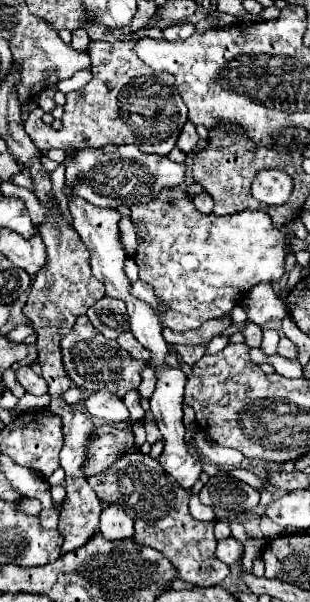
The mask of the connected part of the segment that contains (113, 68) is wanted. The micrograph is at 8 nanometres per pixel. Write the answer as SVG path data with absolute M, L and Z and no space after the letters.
M135 38L135 40L129 40L129 42L115 42L115 44L109 44L109 42L91 42L89 44L89 56L91 56L91 62L93 62L93 66L91 66L91 74L93 74L93 80L83 88L83 90L77 90L77 92L69 92L67 94L67 104L65 104L65 114L63 114L63 130L53 130L51 126L47 126L47 124L43 124L42 117L44 115L44 111L41 108L35 108L25 122L25 132L29 134L29 138L35 142L35 146L39 146L39 150L41 152L47 152L47 150L51 150L51 148L63 148L63 150L69 150L71 146L73 148L99 148L99 146L107 146L107 144L135 144L141 152L147 152L147 154L161 154L161 156L167 156L171 150L173 150L173 146L175 146L175 142L177 142L177 138L179 138L179 134L181 134L181 130L183 130L183 124L187 122L187 106L183 104L183 100L179 98L179 92L177 92L177 88L175 88L175 78L169 74L169 72L155 72L155 70L151 70L143 60L139 60L139 56L135 54L135 42L137 42L139 38Z

